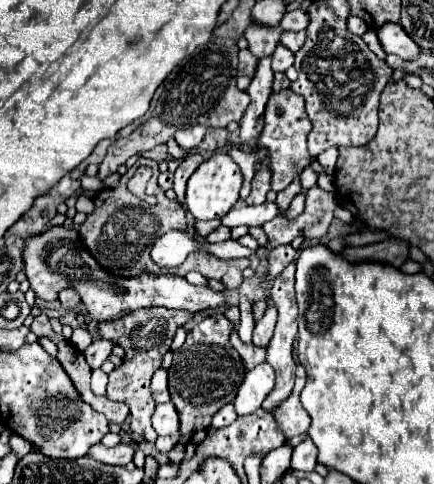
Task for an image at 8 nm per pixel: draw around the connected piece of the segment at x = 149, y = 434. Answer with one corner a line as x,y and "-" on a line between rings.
143,308
135,310
135,314
129,314
125,318
113,320
113,322
99,322
99,336
115,340
119,346
125,348
125,360
119,368
115,368
109,374
109,384
107,384
107,398
109,400
119,400
125,402
131,410
131,430
149,442
157,440
157,434
151,426
151,414
155,410
155,400
151,398
151,376
155,370
161,366
163,354
169,350
175,330
183,324
187,324
193,318
191,312
187,310
169,310
169,308

